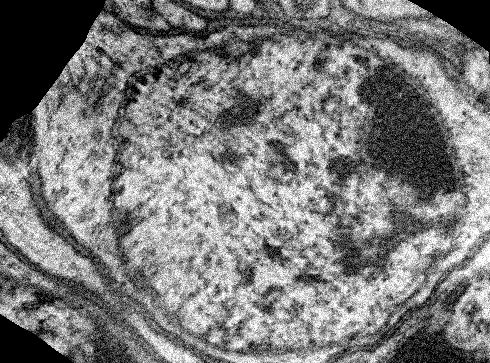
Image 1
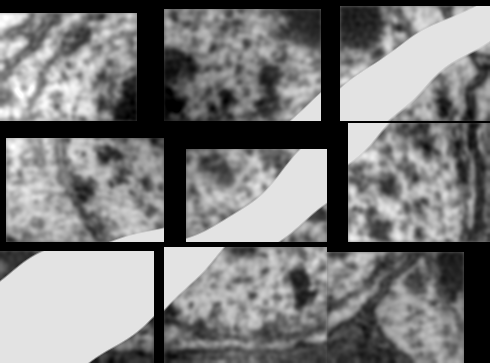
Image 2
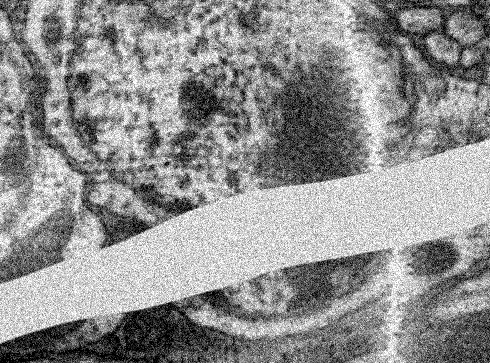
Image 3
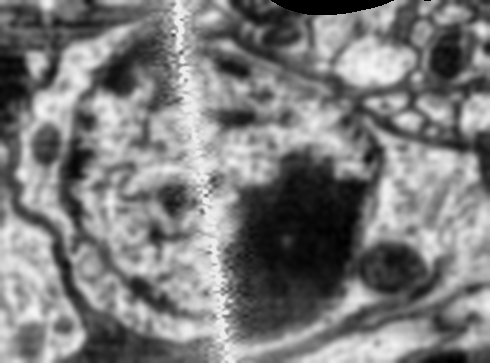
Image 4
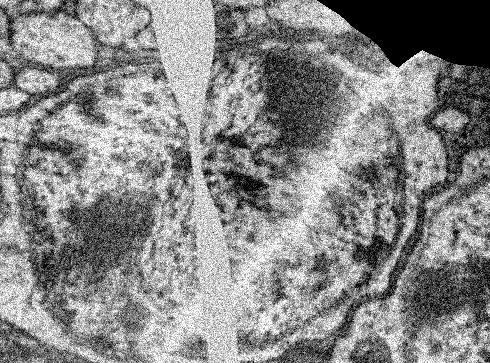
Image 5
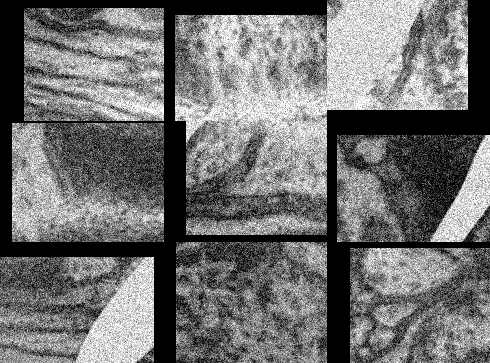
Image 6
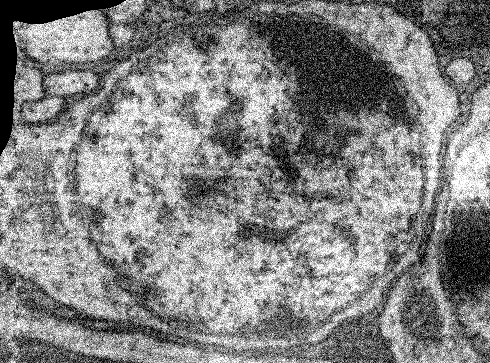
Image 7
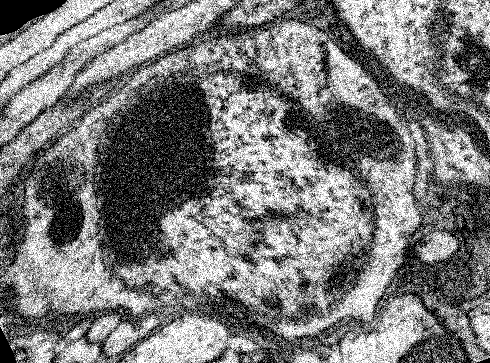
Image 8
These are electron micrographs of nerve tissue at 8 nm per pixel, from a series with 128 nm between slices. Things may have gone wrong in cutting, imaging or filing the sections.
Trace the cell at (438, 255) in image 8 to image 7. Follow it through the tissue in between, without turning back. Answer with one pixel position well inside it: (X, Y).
(461, 71)

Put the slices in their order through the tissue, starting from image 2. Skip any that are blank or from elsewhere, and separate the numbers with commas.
2, 1, 7, 5, 3, 4, 6, 8

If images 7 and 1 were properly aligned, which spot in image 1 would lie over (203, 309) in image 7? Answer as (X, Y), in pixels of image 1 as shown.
(165, 270)

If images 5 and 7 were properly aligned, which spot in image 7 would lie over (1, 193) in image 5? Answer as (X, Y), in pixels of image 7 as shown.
(60, 206)

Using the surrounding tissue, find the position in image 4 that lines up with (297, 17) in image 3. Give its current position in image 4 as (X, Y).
(277, 138)

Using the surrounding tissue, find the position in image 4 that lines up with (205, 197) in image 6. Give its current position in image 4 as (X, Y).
(119, 344)

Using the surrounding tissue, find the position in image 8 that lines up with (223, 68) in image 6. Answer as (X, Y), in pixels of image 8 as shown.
(224, 145)

